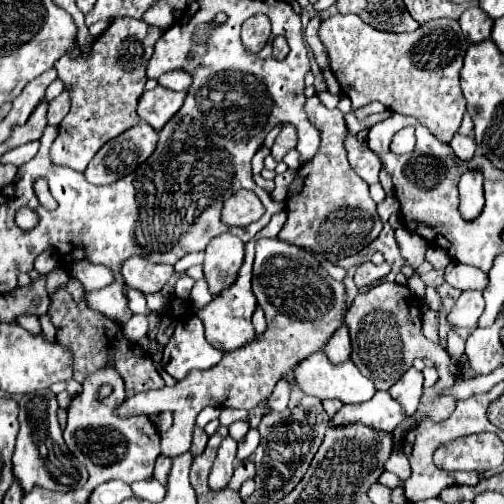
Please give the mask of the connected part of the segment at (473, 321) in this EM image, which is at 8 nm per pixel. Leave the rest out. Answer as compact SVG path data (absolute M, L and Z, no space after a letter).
M463 291L455 307L449 313L449 323L453 327L477 327L477 319L485 309L481 291Z

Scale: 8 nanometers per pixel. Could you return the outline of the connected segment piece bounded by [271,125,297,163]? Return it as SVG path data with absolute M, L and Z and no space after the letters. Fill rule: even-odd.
M283 125L281 133L275 139L271 155L279 163L279 161L283 161L283 157L287 155L287 151L291 151L295 145L297 145L297 133L295 133L295 129L291 129L291 125Z

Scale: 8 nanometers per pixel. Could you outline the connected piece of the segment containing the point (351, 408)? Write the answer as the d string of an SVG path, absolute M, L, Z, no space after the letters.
M377 391L373 399L359 403L359 405L343 405L329 421L331 427L343 427L343 425L355 425L361 423L373 431L391 433L401 421L405 421L407 415L403 413L401 405L387 393Z

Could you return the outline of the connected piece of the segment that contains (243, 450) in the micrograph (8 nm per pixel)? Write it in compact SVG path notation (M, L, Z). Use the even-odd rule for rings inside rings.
M255 427L249 429L249 433L243 437L243 441L239 441L239 449L237 449L237 461L245 463L253 457L255 449L259 445L259 431Z

